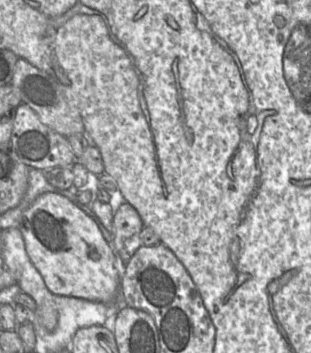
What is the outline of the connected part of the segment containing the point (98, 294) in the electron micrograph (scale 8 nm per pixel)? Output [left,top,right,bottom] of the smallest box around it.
[18,192,126,303]

